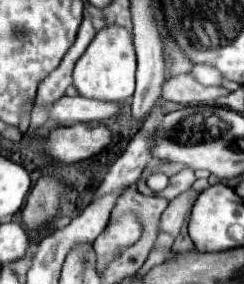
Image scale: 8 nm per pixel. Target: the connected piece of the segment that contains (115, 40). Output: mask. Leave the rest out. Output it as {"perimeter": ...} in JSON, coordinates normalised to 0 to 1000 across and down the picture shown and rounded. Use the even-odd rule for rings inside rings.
{"perimeter":[[[439,88],[381,130],[357,180],[307,222],[299,299],[340,342],[414,356],[520,356],[553,320],[553,236],[561,215],[545,123],[496,88]]]}

